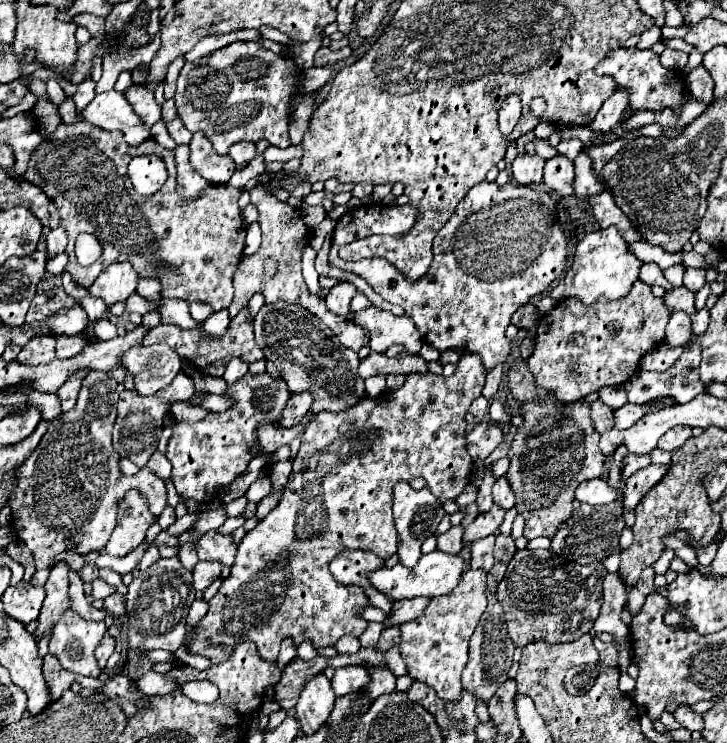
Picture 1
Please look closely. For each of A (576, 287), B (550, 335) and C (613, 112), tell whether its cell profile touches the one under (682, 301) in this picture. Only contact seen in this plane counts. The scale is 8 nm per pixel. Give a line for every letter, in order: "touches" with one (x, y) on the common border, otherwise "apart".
A: apart
B: touches (666, 304)
C: apart

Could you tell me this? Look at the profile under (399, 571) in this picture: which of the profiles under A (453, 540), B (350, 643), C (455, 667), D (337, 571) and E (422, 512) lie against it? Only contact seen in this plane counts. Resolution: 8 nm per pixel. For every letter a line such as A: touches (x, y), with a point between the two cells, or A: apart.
A: touches (447, 552)
B: apart
C: touches (452, 589)
D: touches (371, 572)
E: touches (413, 566)

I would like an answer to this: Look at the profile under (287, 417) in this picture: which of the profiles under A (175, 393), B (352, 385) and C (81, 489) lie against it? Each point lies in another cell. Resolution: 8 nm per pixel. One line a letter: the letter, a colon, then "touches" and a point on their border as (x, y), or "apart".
A: apart
B: touches (308, 394)
C: apart

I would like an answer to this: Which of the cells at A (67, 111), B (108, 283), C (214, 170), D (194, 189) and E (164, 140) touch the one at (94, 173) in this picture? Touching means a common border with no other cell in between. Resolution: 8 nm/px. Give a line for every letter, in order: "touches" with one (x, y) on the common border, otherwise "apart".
A: touches (70, 123)
B: touches (114, 263)
C: touches (217, 184)
D: touches (176, 182)
E: touches (161, 145)

